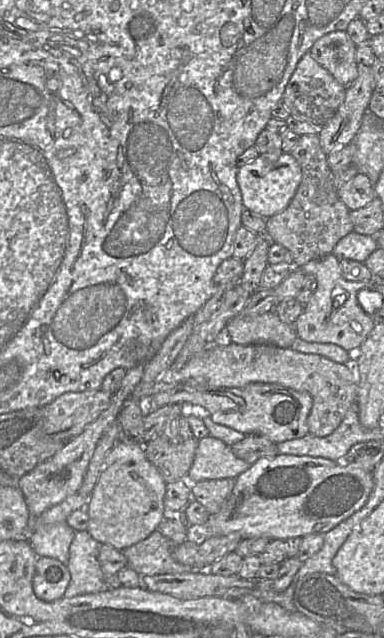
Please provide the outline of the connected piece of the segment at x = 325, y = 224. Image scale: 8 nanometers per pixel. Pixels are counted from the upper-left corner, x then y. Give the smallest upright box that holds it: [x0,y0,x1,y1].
[265,135,353,267]

